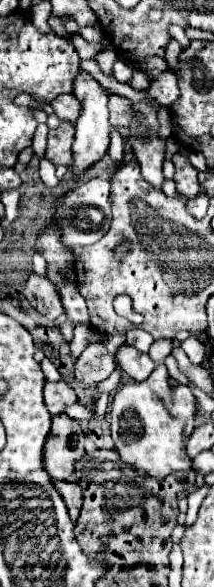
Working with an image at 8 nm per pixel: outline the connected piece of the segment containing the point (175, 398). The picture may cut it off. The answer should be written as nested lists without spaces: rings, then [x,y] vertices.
[[[164,364],[144,382],[126,382],[112,400],[112,438],[116,450],[140,476],[166,478],[178,470],[190,470],[192,460],[186,456],[186,440],[196,428],[196,398],[188,386],[170,388]]]

